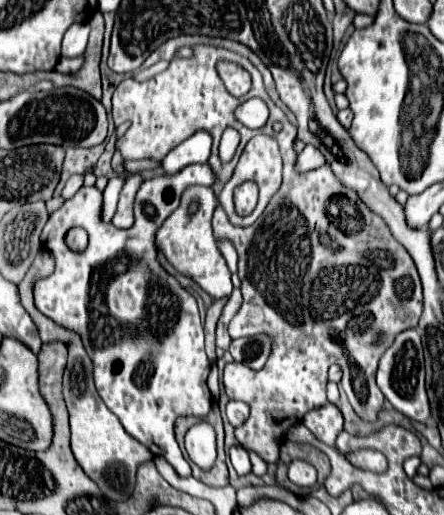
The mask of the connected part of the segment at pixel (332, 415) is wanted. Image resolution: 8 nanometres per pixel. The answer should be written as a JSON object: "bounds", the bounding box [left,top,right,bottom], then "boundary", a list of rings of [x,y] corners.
{"bounds":[302,404,344,446],"boundary":[[[324,404],[312,412],[308,412],[302,420],[302,424],[312,430],[312,434],[322,440],[328,446],[334,446],[338,432],[344,426],[342,412],[334,404]]]}

